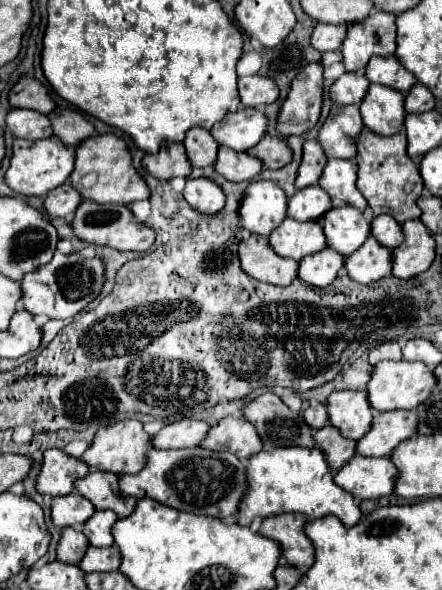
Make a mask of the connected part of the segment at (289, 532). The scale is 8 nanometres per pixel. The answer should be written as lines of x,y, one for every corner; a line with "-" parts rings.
272,515
270,519
262,521
258,531
262,537
278,541
288,565
300,571
308,571
314,563
312,543
302,531
304,523
306,519
302,515

